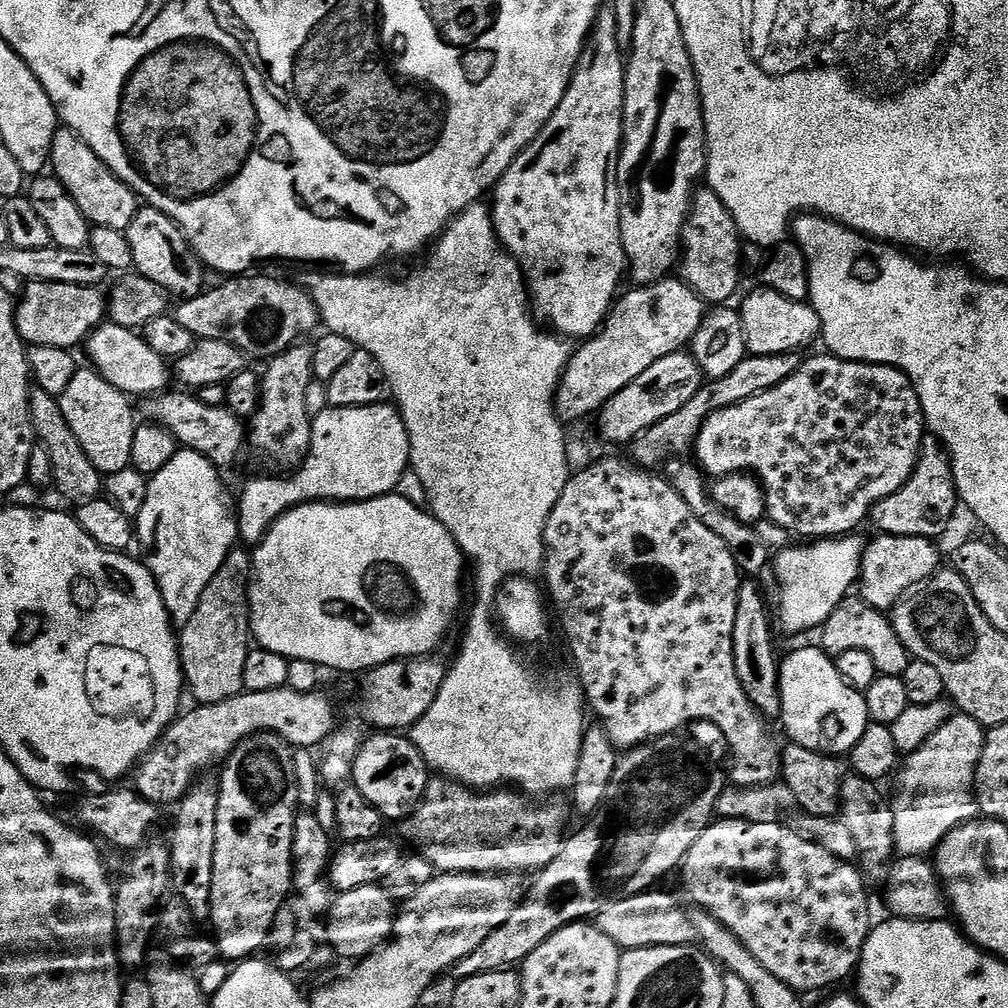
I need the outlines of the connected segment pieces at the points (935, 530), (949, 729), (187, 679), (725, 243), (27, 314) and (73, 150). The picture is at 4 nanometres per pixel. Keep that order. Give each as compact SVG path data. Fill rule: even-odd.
M925 435L920 447L920 457L914 466L914 474L896 491L890 494L882 502L878 502L872 508L870 524L877 529L877 533L885 536L909 536L910 538L926 538L932 540L940 536L948 528L948 523L952 520L952 515L958 509L958 497L956 494L956 479L952 473L952 457L948 455L947 448L936 439L935 436Z
M955 713L899 767L899 788L893 799L895 853L926 856L939 847L947 833L975 819L979 805L975 797L977 764L981 760L986 732L983 725L964 713Z
M243 547L232 549L226 558L222 570L210 578L210 586L202 590L202 598L198 598L198 610L178 632L180 645L180 666L184 669L184 682L187 691L197 705L226 702L226 698L234 698L244 691L242 674L246 671L246 658L250 651L250 605L248 602L248 589L252 578L252 557Z
M701 187L693 195L692 206L688 209L678 272L684 283L689 284L700 295L701 300L709 305L727 305L731 301L728 299L739 290L740 244L742 245L740 231L730 210L726 210L722 198L718 198L718 194L714 194L712 188Z
M33 280L25 283L24 297L16 304L18 334L28 346L58 346L76 350L105 323L106 296L99 287L70 286L66 282Z
M67 126L57 127L52 139L52 158L50 161L50 172L59 178L62 186L78 202L78 210L87 218L89 224L93 226L110 226L110 230L118 230L127 233L130 222L134 222L138 211L138 197L122 178L118 178L90 150L90 146L73 128Z

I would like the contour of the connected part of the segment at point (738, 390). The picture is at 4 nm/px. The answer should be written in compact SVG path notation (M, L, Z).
M799 351L766 354L765 356L745 355L744 360L738 362L738 366L734 366L734 370L730 370L730 374L717 380L708 380L700 387L698 394L694 394L694 398L680 410L670 414L669 417L662 418L652 428L641 432L631 445L631 459L641 468L656 470L659 469L660 463L663 465L669 458L680 458L691 453L696 442L696 435L702 430L702 426L713 412L740 404L746 398L757 396L786 382L786 378L790 378L800 369L801 363L802 356Z

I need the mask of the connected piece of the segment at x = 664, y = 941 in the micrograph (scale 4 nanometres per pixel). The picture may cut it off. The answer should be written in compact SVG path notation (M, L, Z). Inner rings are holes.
M660 890L639 892L625 900L614 902L601 910L598 926L621 949L653 948L654 946L689 946L697 943L696 931L692 925L691 915L676 905L674 897Z

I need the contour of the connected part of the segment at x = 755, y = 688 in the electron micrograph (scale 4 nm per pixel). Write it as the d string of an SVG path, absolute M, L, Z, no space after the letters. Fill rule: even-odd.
M748 578L741 583L738 590L738 614L734 618L734 670L738 670L738 682L746 690L746 698L759 710L765 720L772 722L780 715L782 698L780 697L780 660L776 648L772 645L772 620L768 617L768 604L764 601L765 589L755 579Z

